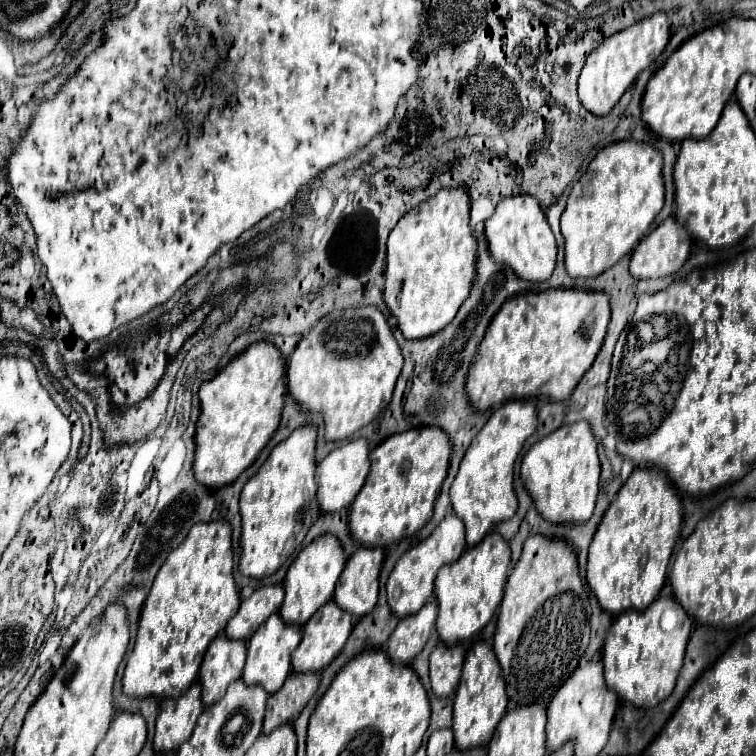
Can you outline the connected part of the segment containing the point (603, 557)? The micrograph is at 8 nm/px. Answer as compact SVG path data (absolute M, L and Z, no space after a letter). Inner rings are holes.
M637 467L609 505L589 547L585 577L607 613L615 615L625 609L643 611L659 597L681 521L681 501L669 477L655 467Z

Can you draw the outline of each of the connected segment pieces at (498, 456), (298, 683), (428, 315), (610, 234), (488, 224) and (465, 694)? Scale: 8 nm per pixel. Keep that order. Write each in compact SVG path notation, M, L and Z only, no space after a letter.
M507 401L503 403L485 427L477 433L465 459L459 465L459 473L451 485L451 505L455 515L465 523L467 547L477 545L495 523L501 523L515 515L517 497L513 491L513 463L525 443L525 439L537 427L537 409L533 401Z
M291 673L283 687L267 701L267 713L263 721L263 733L269 735L275 727L293 723L299 717L305 703L319 687L319 673Z
M465 187L441 189L407 211L389 233L383 299L407 339L441 331L469 295L475 277L477 241L469 227L469 193Z
M619 141L597 153L589 163L587 173L579 183L573 185L567 207L561 215L561 233L565 239L565 269L573 277L597 277L613 267L623 255L631 253L639 239L647 233L651 221L663 207L663 157L661 153L645 143Z
M513 195L499 201L495 213L485 221L487 247L497 263L505 263L525 281L545 281L555 269L555 237L543 209L531 195Z
M475 643L465 657L461 681L455 693L453 705L453 735L455 735L455 749L469 749L469 747L487 747L489 739L497 723L501 721L507 709L507 695L505 695L505 681L501 677L501 667L489 643Z

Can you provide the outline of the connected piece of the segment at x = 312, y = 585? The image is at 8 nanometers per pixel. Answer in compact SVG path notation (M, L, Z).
M323 535L315 541L311 541L309 545L305 545L299 551L299 555L295 557L295 561L291 563L291 567L285 575L285 581L283 581L285 599L279 609L281 619L285 619L285 623L293 623L297 627L305 625L319 607L323 607L327 601L331 601L335 583L337 583L343 567L345 567L345 553L343 553L341 543L333 535Z

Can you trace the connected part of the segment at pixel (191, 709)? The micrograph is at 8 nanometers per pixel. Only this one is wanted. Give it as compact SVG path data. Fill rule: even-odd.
M193 683L181 697L165 699L157 715L157 727L153 737L155 753L177 751L185 739L193 733L193 727L203 711L201 685Z

